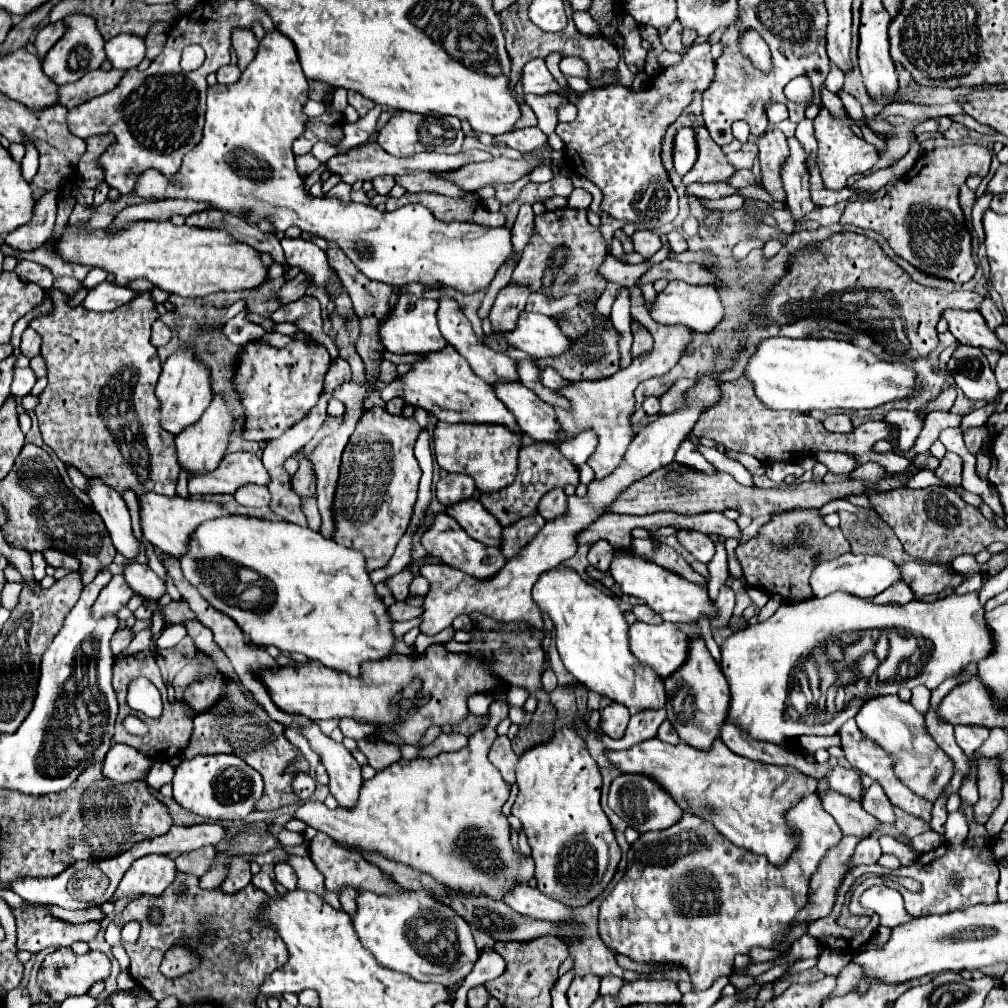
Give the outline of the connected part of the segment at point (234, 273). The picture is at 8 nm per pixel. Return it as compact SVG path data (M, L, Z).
M139 222L117 234L109 230L85 232L83 224L69 224L67 236L63 234L63 238L57 240L57 252L69 262L103 268L115 274L121 286L133 278L147 278L157 288L187 298L259 288L269 276L269 268L263 264L261 254L233 240L225 230L201 230L185 224L175 226L173 222Z

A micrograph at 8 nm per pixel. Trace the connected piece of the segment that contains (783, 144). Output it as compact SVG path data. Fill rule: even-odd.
M779 129L767 130L757 138L759 162L763 166L763 188L779 202L785 202L785 190L781 184L781 164L789 154L787 138Z

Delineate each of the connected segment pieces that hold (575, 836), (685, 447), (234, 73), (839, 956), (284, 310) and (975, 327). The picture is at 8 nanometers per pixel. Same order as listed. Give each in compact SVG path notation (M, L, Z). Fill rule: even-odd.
M567 726L555 732L551 740L541 742L519 756L515 766L517 774L517 800L513 804L513 816L517 816L523 824L523 832L531 846L531 858L535 860L535 878L539 890L545 896L563 902L565 906L577 908L589 904L597 894L601 894L611 882L617 864L621 860L621 850L611 830L611 822L601 810L601 774L597 762L591 758L585 740L581 734Z
M685 440L679 450L677 450L677 456L675 456L675 462L679 462L681 466L687 466L687 468L693 468L697 472L705 472L705 474L713 474L717 472L717 468L713 464L709 464L703 454L697 450L697 446L689 440Z
M223 66L219 72L217 72L217 80L221 82L221 84L233 84L233 82L237 82L241 78L241 70L237 68L237 66Z
M823 948L819 958L819 970L823 974L837 976L849 962L851 962L851 952L837 952L833 948Z
M303 296L291 304L279 306L273 314L269 314L269 318L273 322L295 322L305 334L314 334L313 340L325 346L332 360L339 356L339 350L332 338L327 334L324 336L323 314L317 298Z
M947 310L943 318L949 322L949 332L961 342L975 348L989 348L999 354L1005 351L1005 345L995 336L993 330L987 328L985 318L975 312L965 310Z

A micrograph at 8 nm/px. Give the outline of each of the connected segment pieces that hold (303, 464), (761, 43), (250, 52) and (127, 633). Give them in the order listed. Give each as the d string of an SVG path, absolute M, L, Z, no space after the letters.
M307 458L299 460L299 470L295 472L291 486L299 496L313 496L315 494L315 472L313 472L313 464Z
M749 30L749 32L745 32L745 34L741 36L741 52L747 54L759 70L767 72L767 70L771 68L769 46L767 46L765 40L763 40L759 34L755 34L753 30Z
M233 28L231 46L237 52L237 60L239 60L237 66L241 70L245 70L247 64L255 58L259 42L257 42L257 38L255 38L255 34L251 30L247 30L247 28Z
M129 626L117 630L117 632L113 634L113 640L111 640L111 650L113 650L113 654L119 656L119 654L131 644L133 638L135 638L135 632L133 632Z

